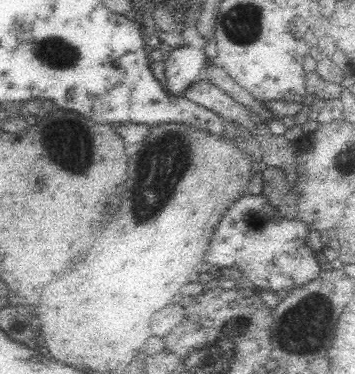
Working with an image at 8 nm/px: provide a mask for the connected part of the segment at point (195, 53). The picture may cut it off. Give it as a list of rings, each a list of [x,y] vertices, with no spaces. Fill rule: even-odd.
[[[189,25],[189,33],[184,36],[179,45],[171,50],[164,62],[164,74],[166,77],[166,91],[172,96],[182,95],[183,90],[187,89],[192,83],[202,78],[201,70],[208,62],[207,54],[204,52],[201,37],[194,32],[195,25]]]

